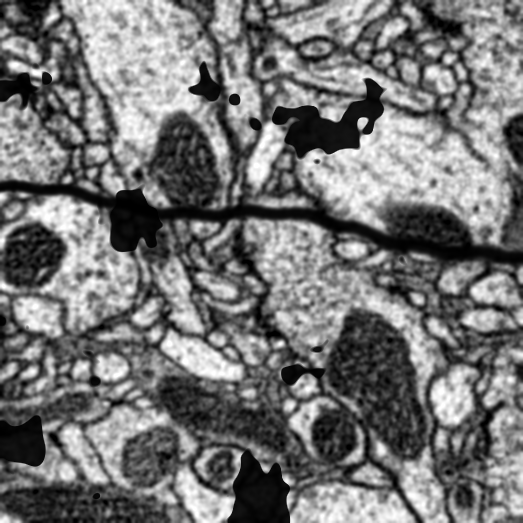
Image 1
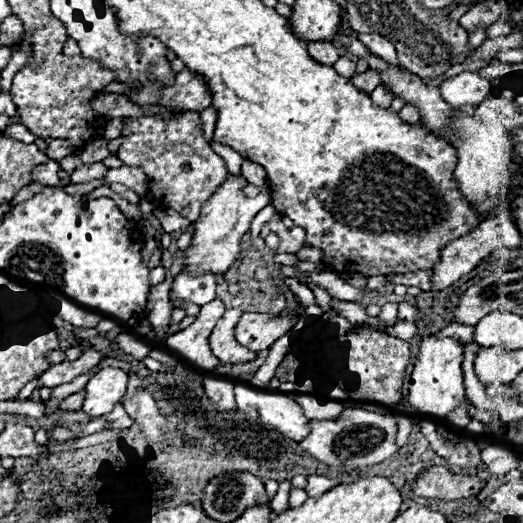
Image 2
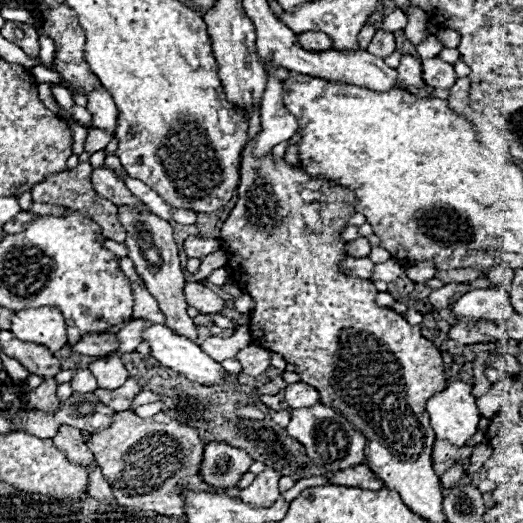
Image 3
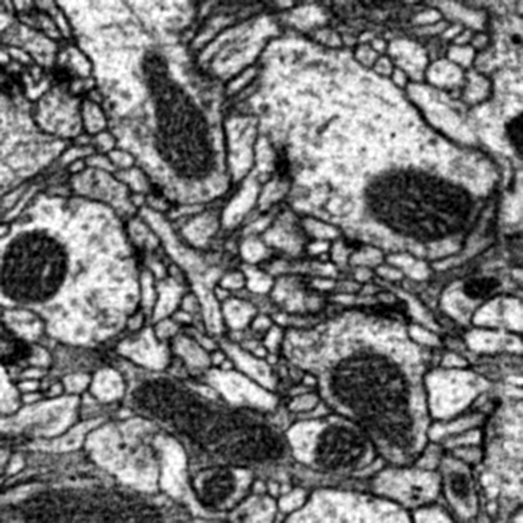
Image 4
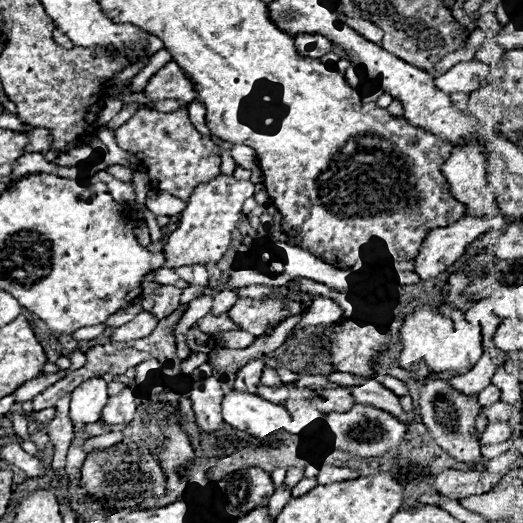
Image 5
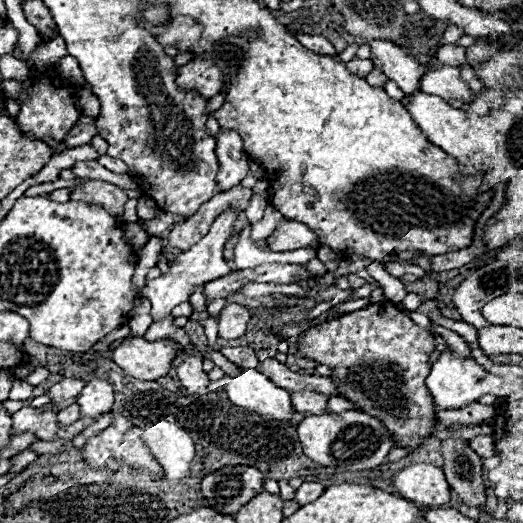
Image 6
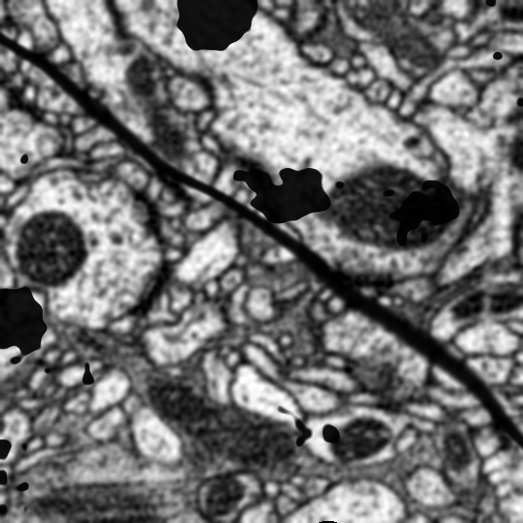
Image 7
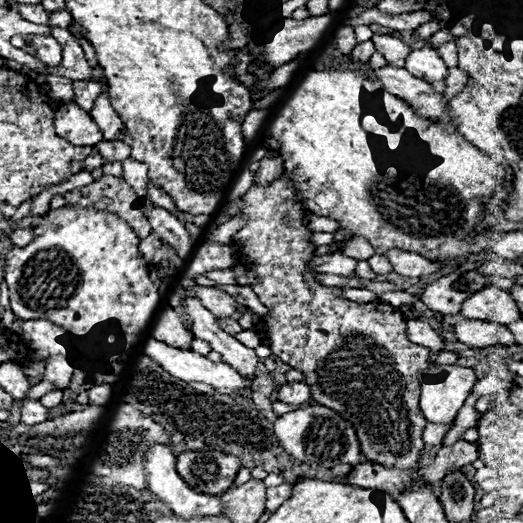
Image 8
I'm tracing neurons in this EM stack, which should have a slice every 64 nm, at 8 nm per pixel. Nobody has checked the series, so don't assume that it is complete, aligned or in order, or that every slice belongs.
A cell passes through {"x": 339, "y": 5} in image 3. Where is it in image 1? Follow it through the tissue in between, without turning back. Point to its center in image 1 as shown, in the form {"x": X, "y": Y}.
{"x": 356, "y": 5}

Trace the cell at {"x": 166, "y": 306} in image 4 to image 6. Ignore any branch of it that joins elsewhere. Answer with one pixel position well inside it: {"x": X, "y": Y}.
{"x": 205, "y": 263}

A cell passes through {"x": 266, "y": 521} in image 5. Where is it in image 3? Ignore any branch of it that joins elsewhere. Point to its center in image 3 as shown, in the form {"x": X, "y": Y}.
{"x": 265, "y": 490}

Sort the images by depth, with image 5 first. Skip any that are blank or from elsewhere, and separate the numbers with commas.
5, 2, 7, 6, 4, 8, 1, 3

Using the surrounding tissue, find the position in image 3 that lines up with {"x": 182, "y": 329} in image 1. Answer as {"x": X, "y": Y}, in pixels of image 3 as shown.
{"x": 180, "y": 341}

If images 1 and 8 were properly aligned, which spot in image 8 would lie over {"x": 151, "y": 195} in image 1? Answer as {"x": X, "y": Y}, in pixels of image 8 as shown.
{"x": 169, "y": 188}

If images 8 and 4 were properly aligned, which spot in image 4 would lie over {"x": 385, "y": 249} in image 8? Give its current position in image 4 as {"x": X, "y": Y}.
{"x": 393, "y": 254}

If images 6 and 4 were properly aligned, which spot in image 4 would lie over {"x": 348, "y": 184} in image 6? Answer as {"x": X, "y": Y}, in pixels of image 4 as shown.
{"x": 357, "y": 178}

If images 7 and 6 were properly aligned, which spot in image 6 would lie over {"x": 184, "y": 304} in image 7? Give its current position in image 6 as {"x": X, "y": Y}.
{"x": 164, "y": 323}

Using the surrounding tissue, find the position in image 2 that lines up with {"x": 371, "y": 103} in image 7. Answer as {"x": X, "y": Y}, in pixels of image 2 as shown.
{"x": 378, "y": 98}

